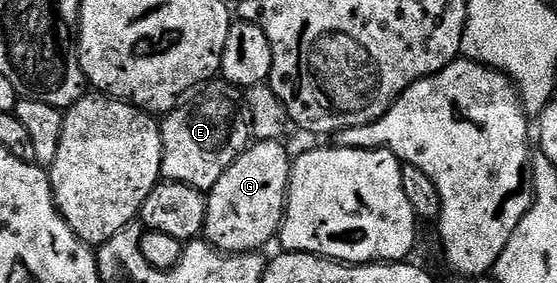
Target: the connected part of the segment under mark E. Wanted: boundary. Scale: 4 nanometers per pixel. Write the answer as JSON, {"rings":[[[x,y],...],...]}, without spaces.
{"rings":[[[212,80],[202,87],[201,93],[203,95],[196,102],[184,101],[162,119],[161,175],[168,182],[180,182],[189,188],[209,192],[217,184],[217,180],[221,180],[224,172],[237,161],[239,155],[247,149],[249,145],[249,122],[241,106],[241,111],[239,111],[239,106],[235,103],[234,94],[237,94],[237,90],[230,82]]]}

